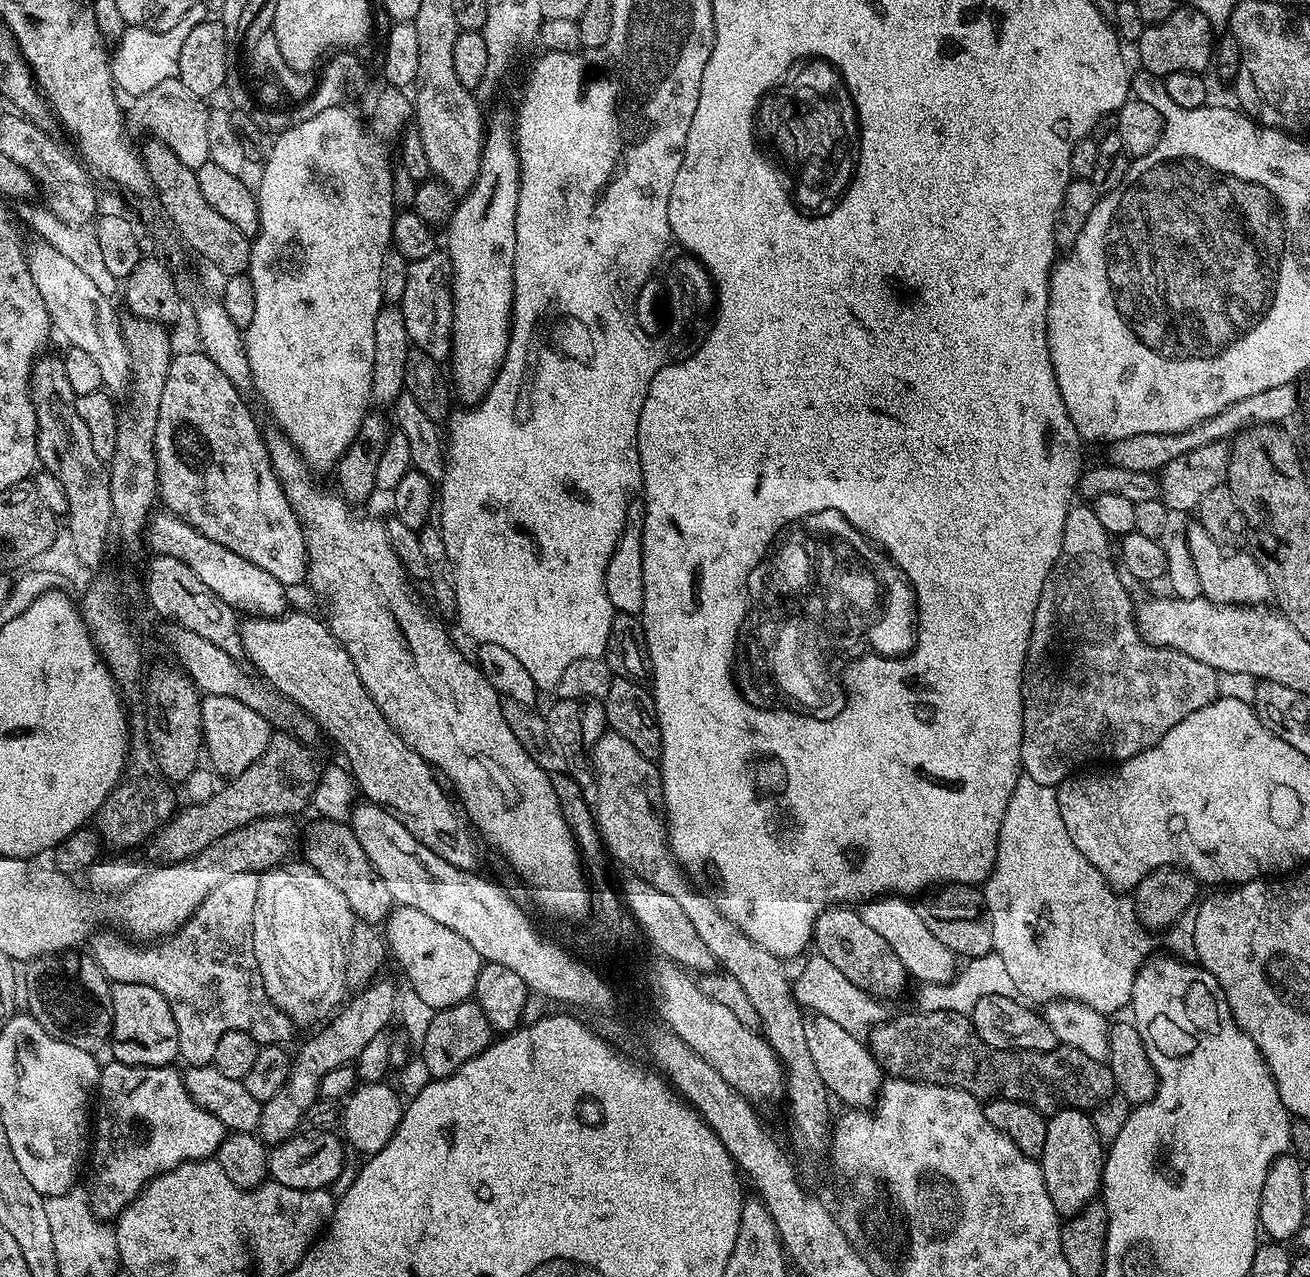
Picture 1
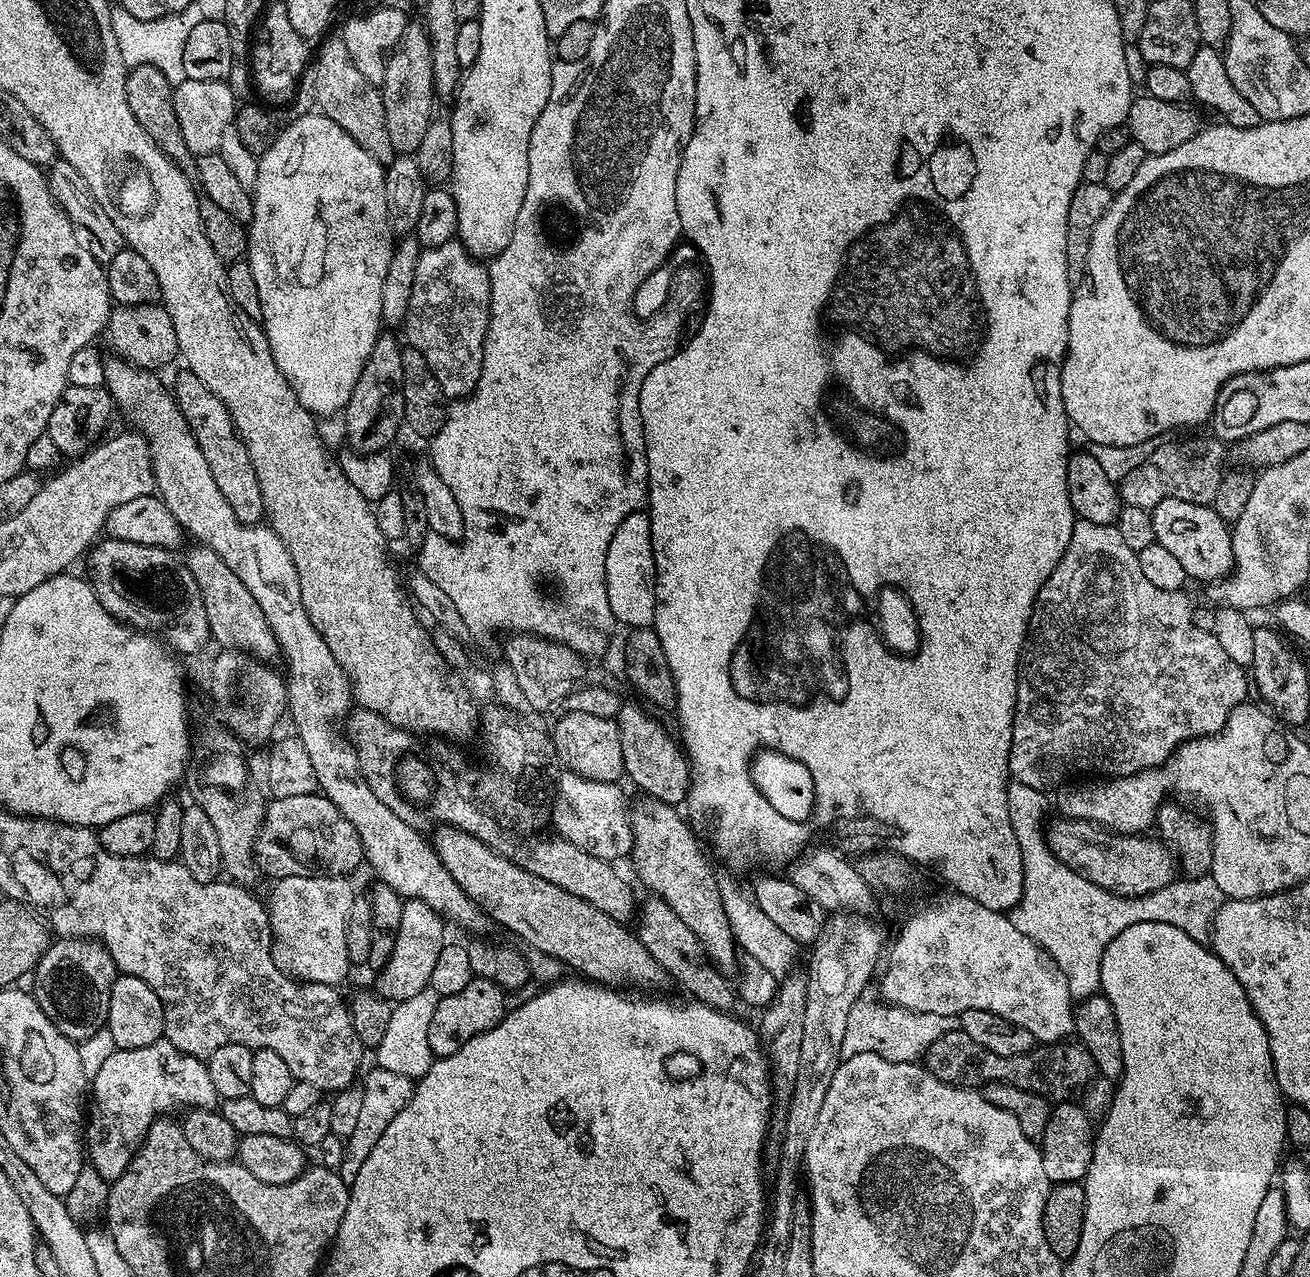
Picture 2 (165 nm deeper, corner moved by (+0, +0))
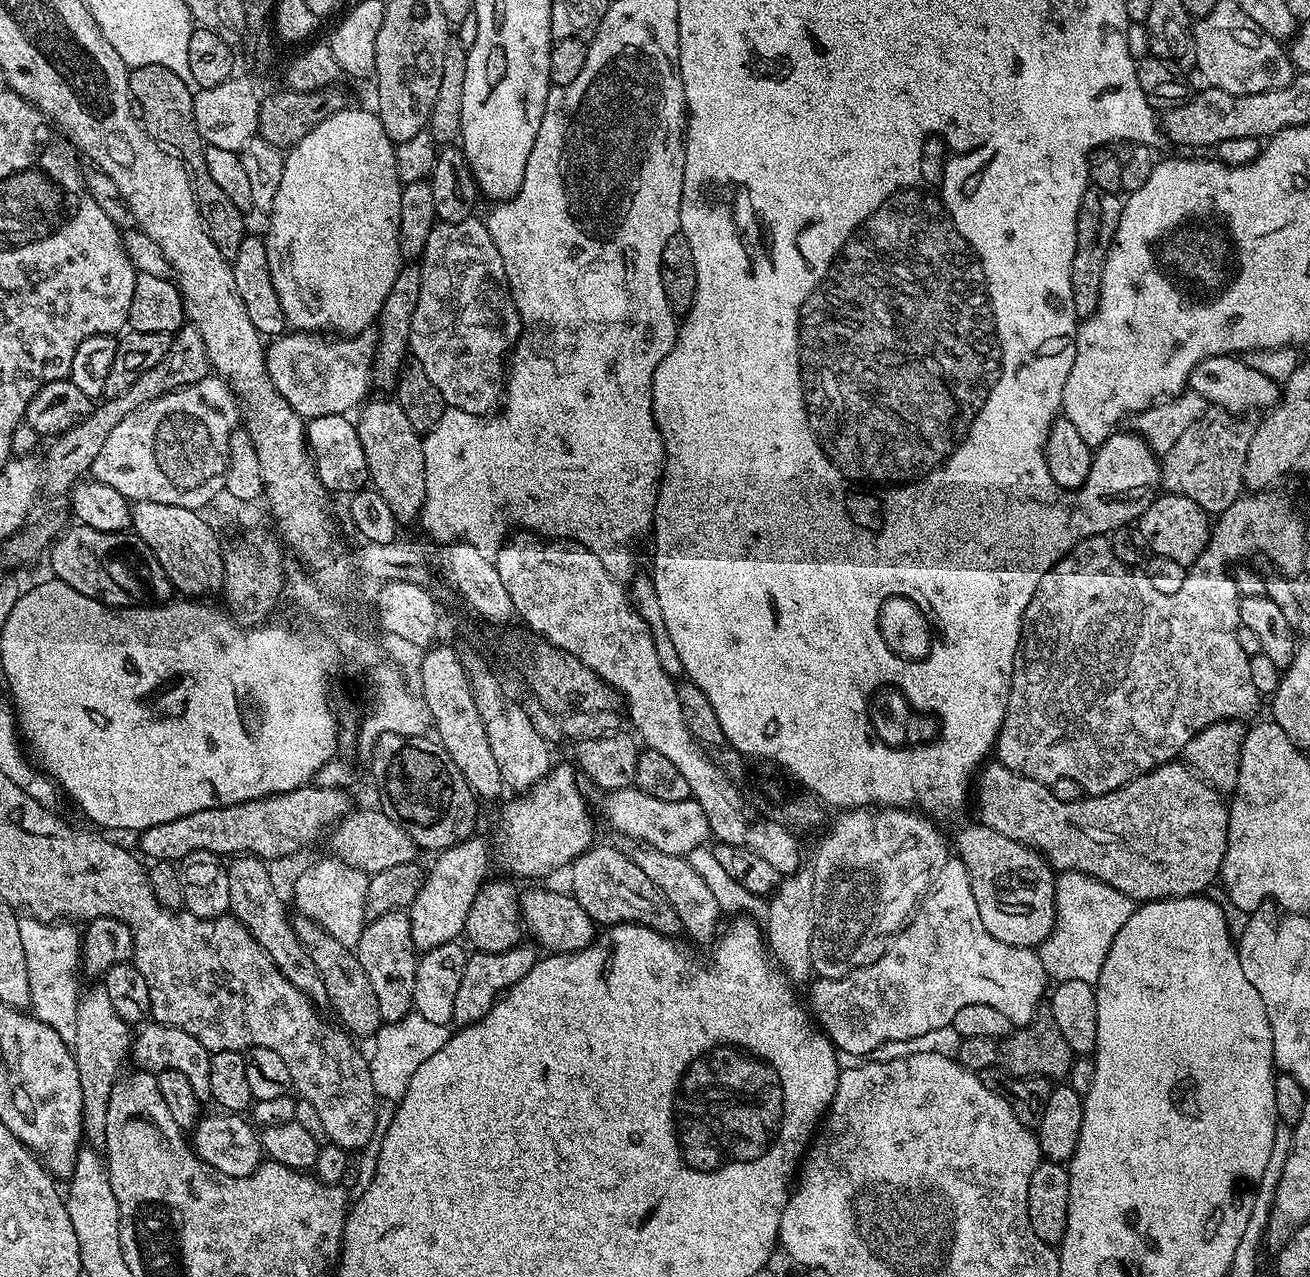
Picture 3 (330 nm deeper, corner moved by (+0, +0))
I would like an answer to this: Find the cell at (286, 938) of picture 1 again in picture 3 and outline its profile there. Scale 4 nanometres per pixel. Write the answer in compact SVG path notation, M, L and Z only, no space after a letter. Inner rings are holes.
M335 858L316 860L296 880L292 896L296 899L295 911L301 916L309 916L326 934L338 938L342 946L355 949L358 938L366 923L366 886L369 873L354 870L346 862Z

